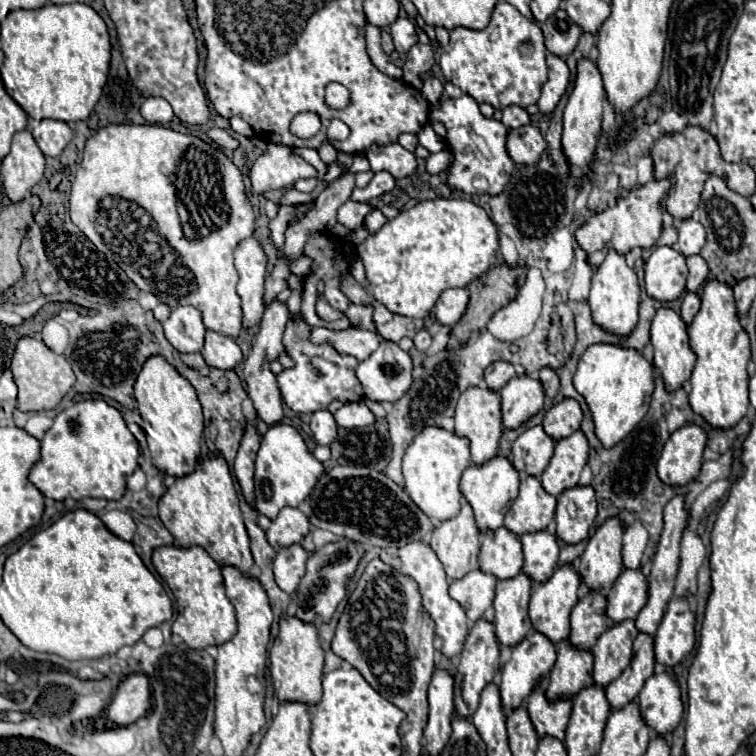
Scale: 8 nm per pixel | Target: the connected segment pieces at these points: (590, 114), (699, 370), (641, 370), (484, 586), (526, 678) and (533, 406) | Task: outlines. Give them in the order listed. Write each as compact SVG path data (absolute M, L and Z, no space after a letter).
M587 56L579 58L575 86L569 94L565 114L563 114L563 152L569 160L573 176L585 176L587 170L589 170L587 162L593 158L595 142L597 142L597 136L601 132L601 114L603 114L605 98L607 98L607 94L605 94L603 80L601 80L601 74L597 70L597 64Z
M715 278L705 282L701 288L701 310L689 324L689 340L697 354L697 364L691 374L691 408L713 426L735 426L749 412L747 364L751 360L751 344L745 328L741 326L733 288L729 284Z
M599 342L583 352L573 384L591 408L597 438L605 448L611 448L623 440L647 414L651 394L655 390L655 366L635 348Z
M471 570L467 576L453 580L449 586L449 594L463 606L469 620L479 620L483 612L493 604L495 598L495 582L497 578L485 574L483 570Z
M531 630L531 636L523 638L511 654L511 660L503 666L503 680L501 680L501 700L503 700L503 708L505 712L519 708L523 704L523 700L531 694L535 682L543 676L549 674L549 670L553 668L557 658L557 648L555 644L551 644L551 640L547 640L547 636L543 636L541 632Z
M527 374L511 378L501 388L499 394L501 394L501 412L505 428L517 428L533 414L537 414L545 402L543 386L539 384L539 380Z

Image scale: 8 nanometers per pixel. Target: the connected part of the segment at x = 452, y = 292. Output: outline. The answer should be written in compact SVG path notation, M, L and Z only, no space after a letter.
M449 288L439 296L435 304L433 310L435 318L441 324L455 326L467 308L467 302L469 302L469 292L465 288Z

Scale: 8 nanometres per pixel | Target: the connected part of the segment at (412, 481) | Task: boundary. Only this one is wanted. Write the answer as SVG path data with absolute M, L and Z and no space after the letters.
M427 426L415 436L415 440L405 450L403 456L405 490L429 518L449 520L459 514L461 502L459 478L463 474L463 468L467 468L469 464L471 464L469 440L465 436L457 436L455 432L449 432L439 426Z

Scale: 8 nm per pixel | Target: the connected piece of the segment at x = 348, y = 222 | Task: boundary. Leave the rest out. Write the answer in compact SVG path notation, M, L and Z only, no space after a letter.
M347 200L347 204L343 204L337 212L337 222L347 226L347 228L357 228L363 224L367 212L371 210L369 204L361 204L361 202L353 202L353 200Z

